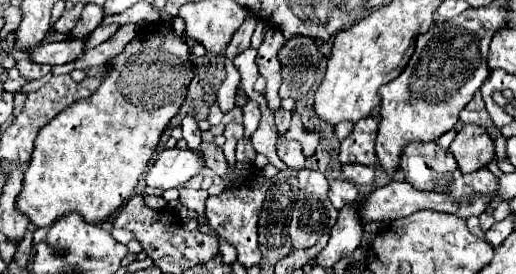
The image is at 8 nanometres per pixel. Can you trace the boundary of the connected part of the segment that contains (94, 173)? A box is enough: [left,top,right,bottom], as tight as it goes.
[17,22,195,228]

